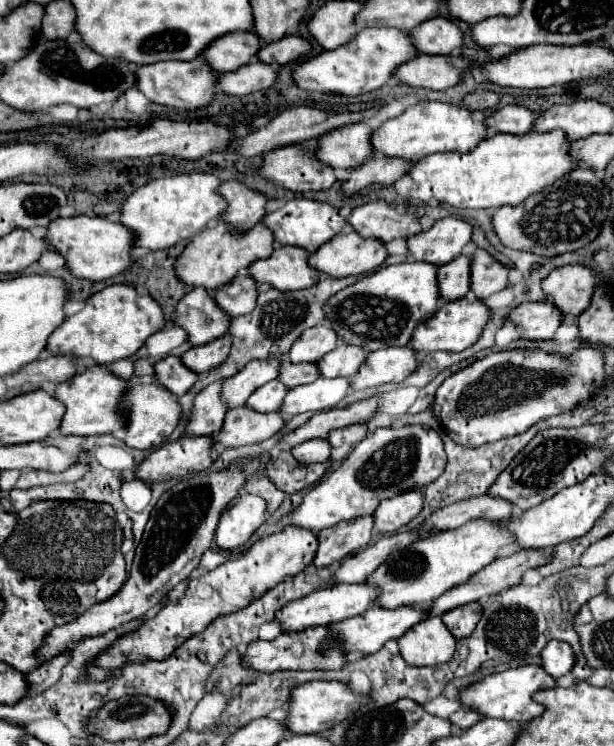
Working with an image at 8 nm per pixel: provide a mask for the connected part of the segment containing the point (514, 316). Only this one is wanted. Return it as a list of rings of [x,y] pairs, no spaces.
[[[523,302],[509,312],[505,318],[513,326],[521,328],[525,340],[547,340],[561,324],[561,312],[553,302]]]

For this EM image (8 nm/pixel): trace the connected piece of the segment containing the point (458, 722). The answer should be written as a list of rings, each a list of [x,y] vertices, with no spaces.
[[[461,708],[459,712],[455,712],[455,714],[451,714],[451,718],[449,718],[457,728],[461,728],[461,730],[467,730],[467,728],[471,728],[473,724],[477,724],[479,720],[481,720],[481,714],[477,712],[477,710],[473,710],[473,708]]]

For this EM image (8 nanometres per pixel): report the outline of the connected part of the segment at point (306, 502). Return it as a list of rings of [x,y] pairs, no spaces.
[[[421,426],[377,428],[351,450],[351,454],[335,472],[331,472],[305,494],[301,506],[293,510],[291,524],[319,532],[343,520],[371,516],[381,500],[429,486],[441,476],[445,462],[447,456],[443,442],[435,430]]]

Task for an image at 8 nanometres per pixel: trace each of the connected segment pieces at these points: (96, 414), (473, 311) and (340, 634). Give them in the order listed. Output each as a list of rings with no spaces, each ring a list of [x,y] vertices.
[[[91,366],[83,374],[75,374],[71,380],[63,382],[55,390],[55,398],[65,404],[65,414],[59,426],[61,434],[73,434],[73,436],[99,436],[99,434],[113,434],[119,428],[125,428],[125,418],[117,410],[119,400],[123,398],[123,392],[127,388],[127,382],[119,376],[113,376],[105,366]]]
[[[467,300],[445,302],[437,308],[437,312],[429,320],[425,320],[425,324],[419,324],[415,328],[409,346],[415,352],[439,352],[439,350],[461,352],[477,342],[487,320],[489,320],[489,308],[479,300],[475,300],[475,302],[467,302]]]
[[[371,606],[361,616],[353,616],[349,620],[331,624],[331,630],[333,630],[335,638],[341,638],[345,642],[347,654],[351,654],[355,650],[361,650],[363,654],[375,654],[377,650],[383,648],[383,644],[387,640],[401,638],[409,628],[413,628],[413,624],[419,624],[427,616],[429,616],[429,608],[405,608],[405,606],[401,606],[401,608],[389,610],[389,608],[381,608],[381,606]]]

